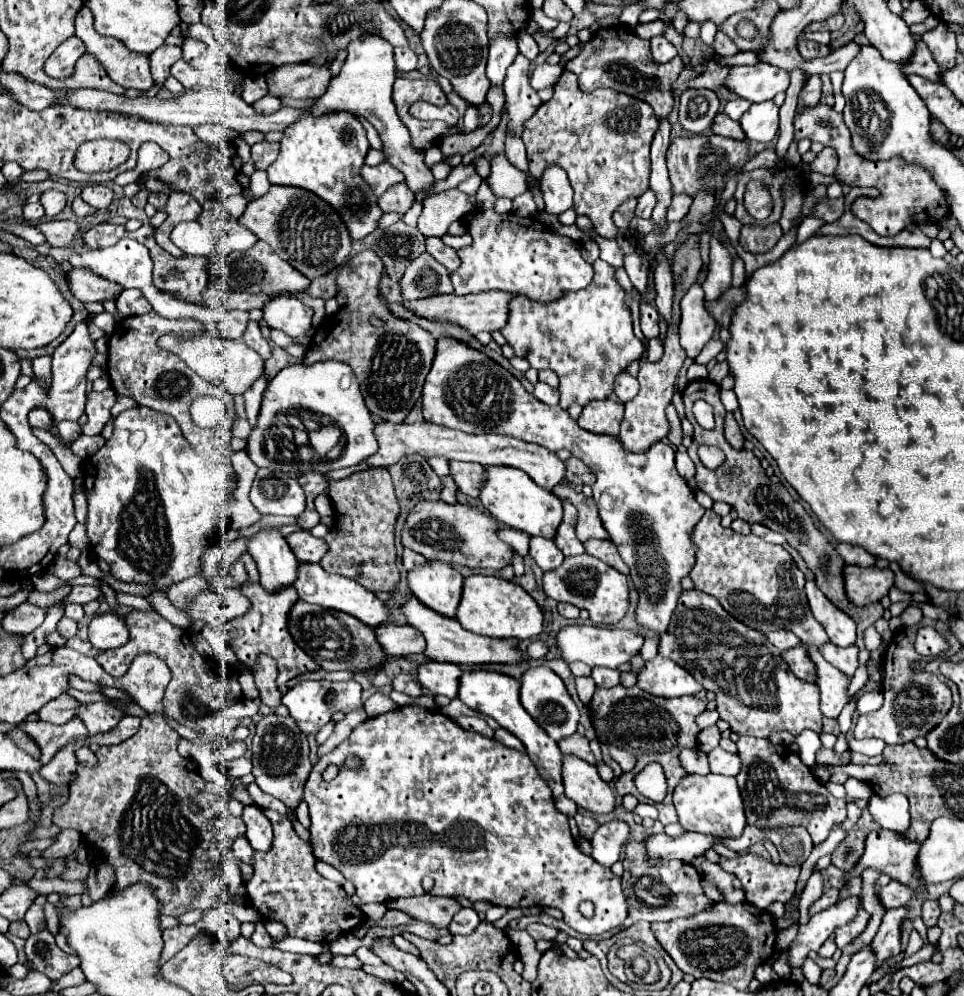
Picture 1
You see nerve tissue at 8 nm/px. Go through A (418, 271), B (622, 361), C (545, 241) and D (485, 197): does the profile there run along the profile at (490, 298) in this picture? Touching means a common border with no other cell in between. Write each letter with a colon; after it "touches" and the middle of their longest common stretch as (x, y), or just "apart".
A: touches (429, 296)
B: touches (508, 312)
C: touches (487, 290)
D: apart

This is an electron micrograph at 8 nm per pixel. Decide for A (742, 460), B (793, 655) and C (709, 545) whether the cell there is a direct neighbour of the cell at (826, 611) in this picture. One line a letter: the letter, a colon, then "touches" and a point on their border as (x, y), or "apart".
A: touches (838, 608)
B: apart
C: touches (812, 613)

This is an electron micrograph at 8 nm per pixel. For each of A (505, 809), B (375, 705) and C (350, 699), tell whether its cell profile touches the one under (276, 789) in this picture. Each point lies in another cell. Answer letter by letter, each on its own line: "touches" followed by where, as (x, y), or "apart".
A: touches (305, 782)
B: apart
C: touches (297, 725)

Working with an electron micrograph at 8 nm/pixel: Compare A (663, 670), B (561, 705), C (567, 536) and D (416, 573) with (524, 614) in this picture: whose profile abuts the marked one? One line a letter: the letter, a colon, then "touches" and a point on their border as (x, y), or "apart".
A: apart
B: apart
C: apart
D: touches (459, 598)

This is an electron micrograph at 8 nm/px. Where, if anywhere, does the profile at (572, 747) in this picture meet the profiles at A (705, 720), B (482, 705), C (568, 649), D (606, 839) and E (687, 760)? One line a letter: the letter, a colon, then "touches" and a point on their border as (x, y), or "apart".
A: apart
B: touches (559, 747)
C: apart
D: apart
E: apart

